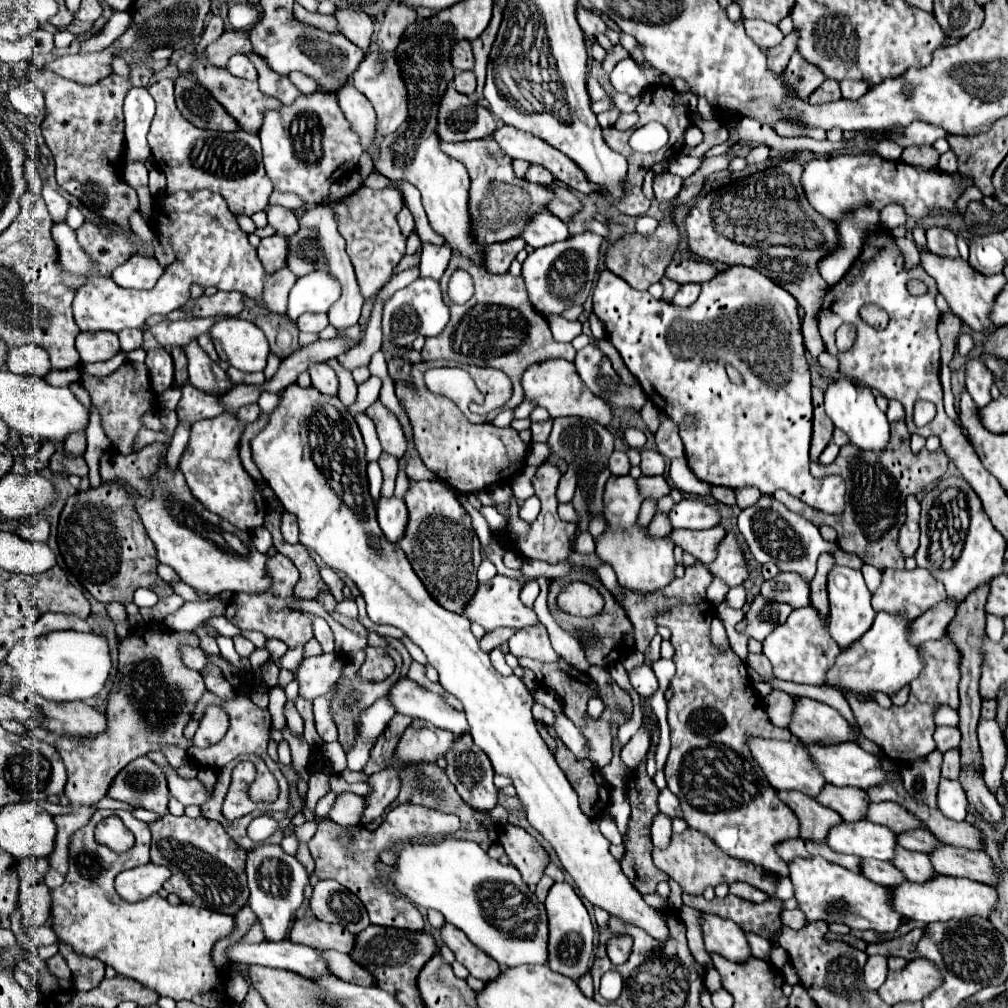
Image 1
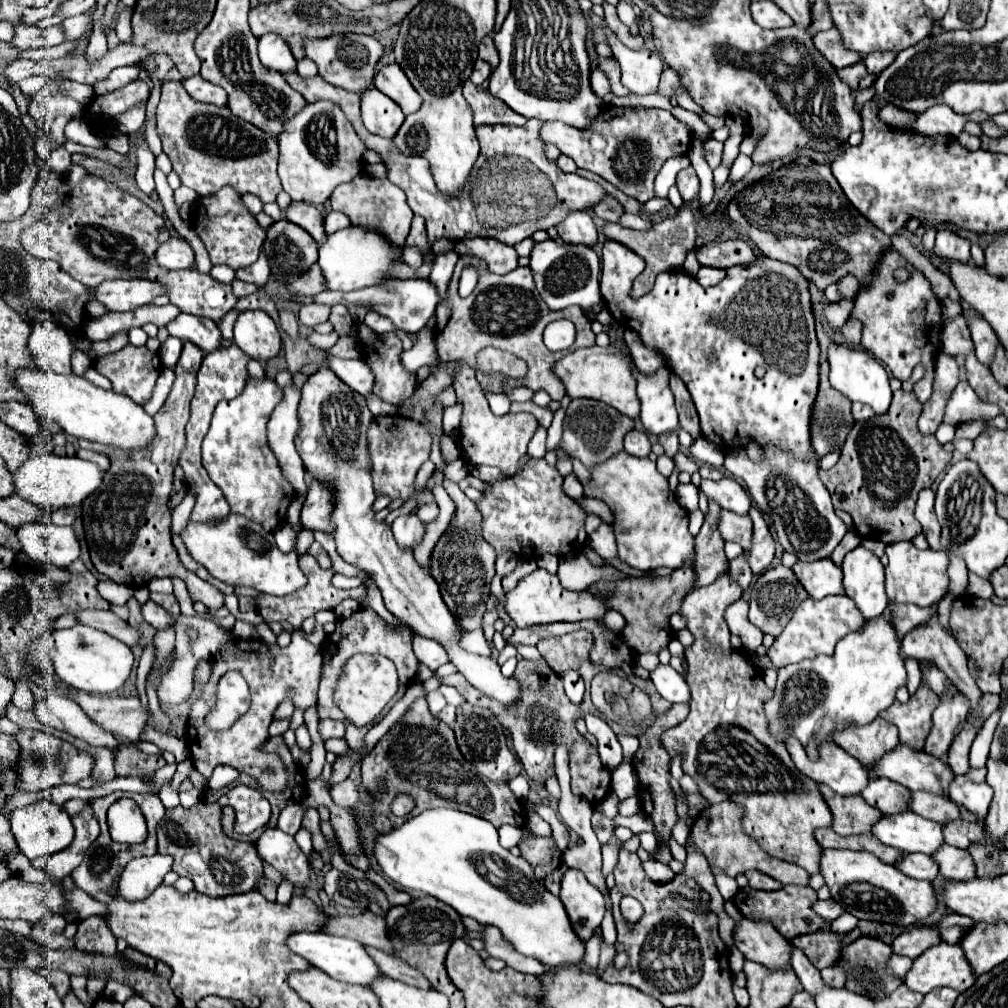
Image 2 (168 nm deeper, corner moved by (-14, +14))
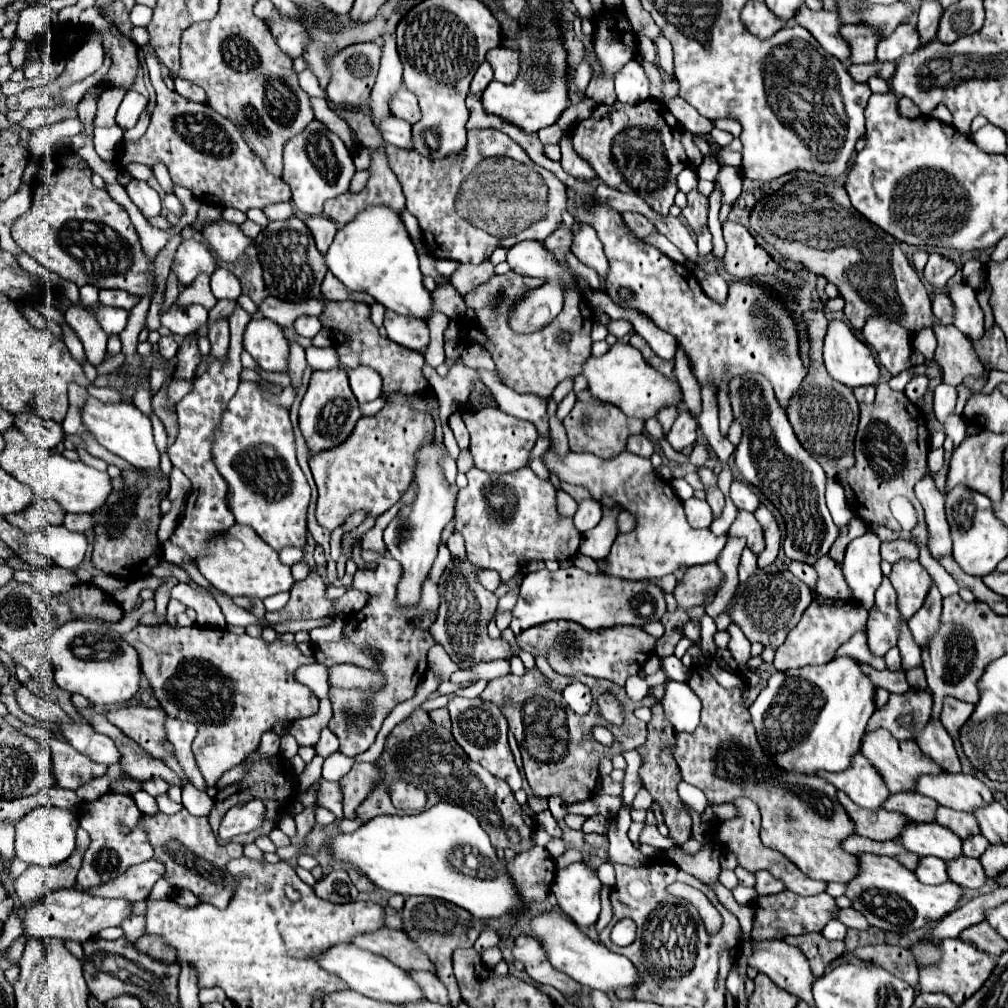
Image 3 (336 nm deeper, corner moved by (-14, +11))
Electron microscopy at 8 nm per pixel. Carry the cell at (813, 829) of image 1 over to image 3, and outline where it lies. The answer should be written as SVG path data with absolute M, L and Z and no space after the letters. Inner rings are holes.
M838 793L840 803L846 807L850 819L856 823L856 835L870 837L876 841L888 841L888 839L898 839L902 829L910 823L908 817L900 813L892 813L886 809L864 809L858 807L846 793Z

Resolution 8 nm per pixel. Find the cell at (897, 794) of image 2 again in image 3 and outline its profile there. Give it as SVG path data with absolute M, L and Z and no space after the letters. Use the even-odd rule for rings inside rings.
M896 793L890 795L890 799L884 803L884 809L888 811L898 811L906 815L912 821L926 821L932 823L936 817L938 803L932 801L930 797L924 797L920 793Z

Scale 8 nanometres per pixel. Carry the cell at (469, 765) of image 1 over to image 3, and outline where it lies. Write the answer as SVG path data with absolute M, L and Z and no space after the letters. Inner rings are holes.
M454 697L448 703L448 711L452 717L452 735L458 741L458 745L468 753L468 757L472 757L472 761L480 763L492 775L508 781L512 791L518 791L522 787L522 777L508 747L508 737L506 737L508 723L502 711L494 703L486 703L480 699L466 699L466 697Z

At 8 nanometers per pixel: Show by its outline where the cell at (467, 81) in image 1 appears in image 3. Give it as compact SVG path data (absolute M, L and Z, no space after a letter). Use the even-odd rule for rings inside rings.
M482 63L480 67L478 67L478 71L476 71L476 75L474 75L474 79L472 79L472 85L470 85L470 93L473 95L480 95L486 87L488 87L488 83L492 81L492 67L490 67L490 63Z

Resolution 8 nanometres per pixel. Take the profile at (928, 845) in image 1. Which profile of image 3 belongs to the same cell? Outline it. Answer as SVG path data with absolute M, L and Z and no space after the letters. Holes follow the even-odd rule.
M972 835L972 837L964 839L964 855L966 857L976 857L978 859L988 847L990 847L990 843L982 835Z

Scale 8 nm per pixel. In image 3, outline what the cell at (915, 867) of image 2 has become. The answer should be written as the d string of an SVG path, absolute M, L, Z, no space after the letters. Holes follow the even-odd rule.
M924 857L918 863L918 869L914 871L916 877L926 883L926 885L942 885L948 881L948 873L946 873L946 863L938 857Z

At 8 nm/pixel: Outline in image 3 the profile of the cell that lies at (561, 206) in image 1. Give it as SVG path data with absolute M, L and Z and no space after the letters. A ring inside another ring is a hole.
M624 213L624 223L632 229L632 233L640 239L656 233L656 227L644 217L644 215L638 215L638 213Z

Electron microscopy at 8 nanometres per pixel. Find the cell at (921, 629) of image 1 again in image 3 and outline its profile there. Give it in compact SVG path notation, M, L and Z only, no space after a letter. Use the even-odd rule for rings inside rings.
M884 577L876 591L876 603L868 617L868 647L872 655L884 657L890 647L896 645L898 623L904 621L896 607L896 593L890 579Z

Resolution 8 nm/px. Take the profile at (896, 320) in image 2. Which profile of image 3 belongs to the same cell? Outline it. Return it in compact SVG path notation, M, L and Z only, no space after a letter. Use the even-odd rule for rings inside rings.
M870 317L862 333L866 337L866 343L876 351L878 361L892 375L898 375L900 371L912 367L912 337L900 323L890 321L888 317Z

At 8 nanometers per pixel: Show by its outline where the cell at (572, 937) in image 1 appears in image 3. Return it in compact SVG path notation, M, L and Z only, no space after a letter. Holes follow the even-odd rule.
M572 863L560 869L552 883L552 893L564 915L568 915L580 929L596 923L600 913L600 879L584 863Z

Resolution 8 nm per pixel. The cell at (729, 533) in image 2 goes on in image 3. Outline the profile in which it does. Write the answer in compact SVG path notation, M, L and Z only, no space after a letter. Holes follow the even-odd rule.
M740 511L736 521L732 523L728 535L732 537L744 537L746 545L758 555L764 551L764 531L762 525L756 521L756 517L748 511Z

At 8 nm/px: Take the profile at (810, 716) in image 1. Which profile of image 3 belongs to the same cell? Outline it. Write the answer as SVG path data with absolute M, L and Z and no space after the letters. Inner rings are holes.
M878 729L876 733L866 733L864 741L862 741L862 753L872 761L872 765L876 765L876 769L882 773L888 789L892 793L902 793L902 791L914 791L916 789L916 781L922 775L940 775L944 773L944 769L940 765L936 765L934 759L926 757L920 747L914 741L898 741L894 739L888 731Z

